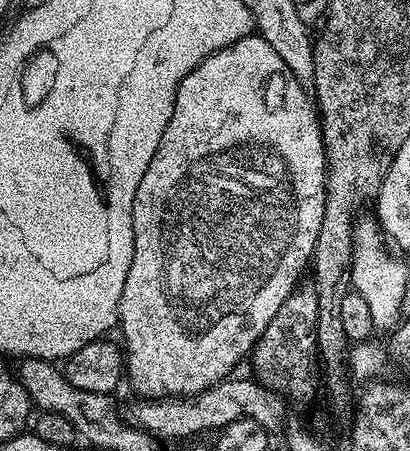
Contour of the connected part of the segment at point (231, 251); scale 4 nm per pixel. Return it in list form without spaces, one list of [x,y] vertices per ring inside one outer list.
[[[252,34],[225,46],[197,65],[177,86],[177,98],[173,106],[173,118],[161,134],[157,154],[137,186],[137,198],[133,198],[133,262],[129,262],[129,275],[125,278],[125,290],[121,290],[118,327],[123,328],[125,343],[125,380],[139,398],[162,400],[164,396],[195,396],[198,392],[220,384],[232,375],[239,363],[248,359],[262,331],[273,322],[273,314],[281,310],[281,302],[293,294],[308,271],[311,255],[315,252],[317,234],[321,234],[321,218],[325,214],[327,193],[327,152],[323,148],[323,129],[319,114],[308,89],[281,62],[277,50],[269,46],[263,37]]]

